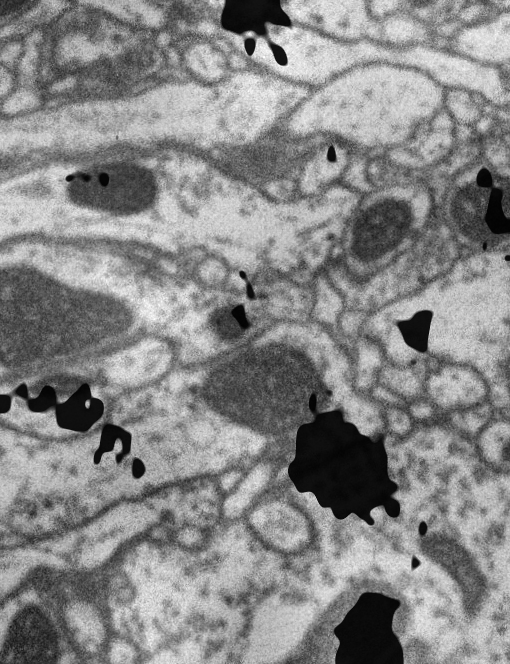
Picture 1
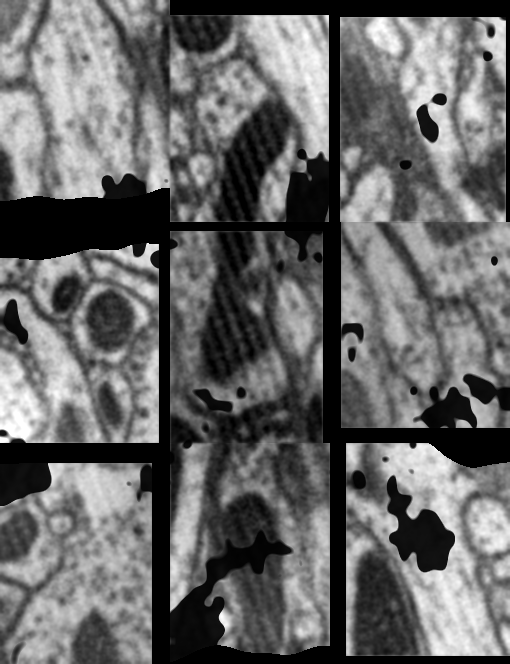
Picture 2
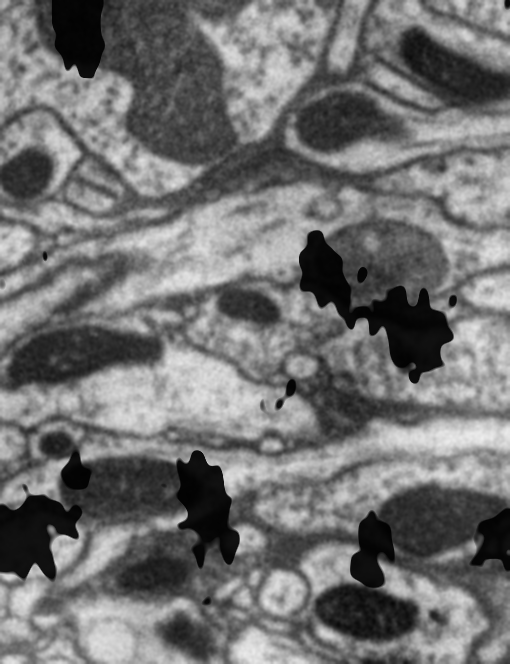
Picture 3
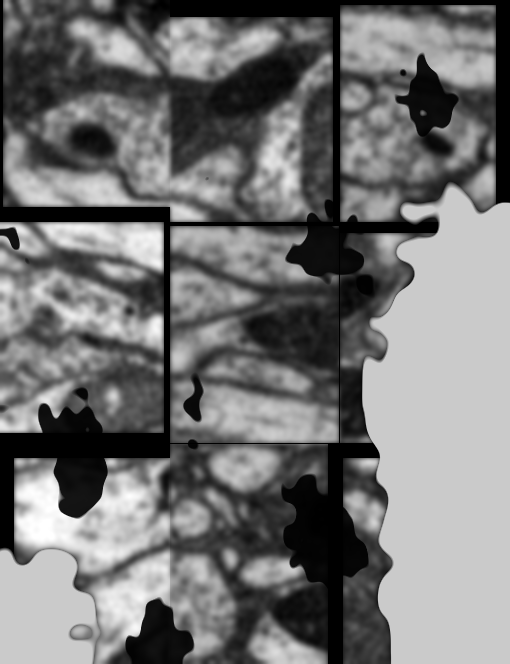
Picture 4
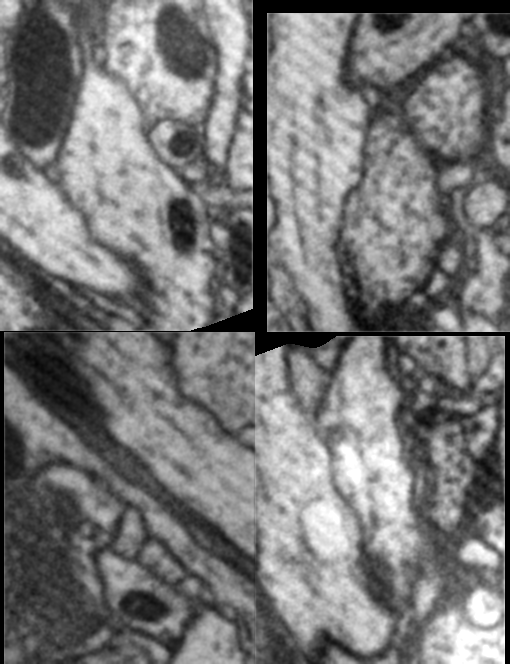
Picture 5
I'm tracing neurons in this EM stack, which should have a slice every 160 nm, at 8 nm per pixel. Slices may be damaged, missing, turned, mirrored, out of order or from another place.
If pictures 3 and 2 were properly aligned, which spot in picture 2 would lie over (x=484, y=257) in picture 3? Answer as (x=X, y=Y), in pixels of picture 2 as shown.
(x=18, y=89)

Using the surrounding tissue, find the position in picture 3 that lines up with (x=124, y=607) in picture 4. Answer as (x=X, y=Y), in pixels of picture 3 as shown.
(x=63, y=277)

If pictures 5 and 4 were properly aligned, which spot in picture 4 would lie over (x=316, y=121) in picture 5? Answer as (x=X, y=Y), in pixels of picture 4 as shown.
(x=65, y=192)

